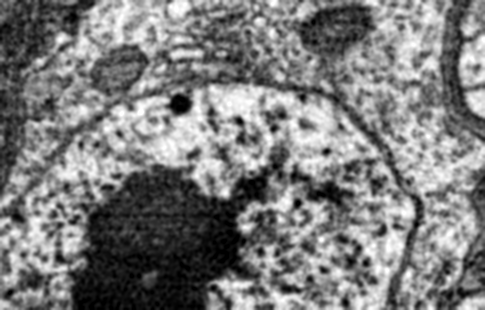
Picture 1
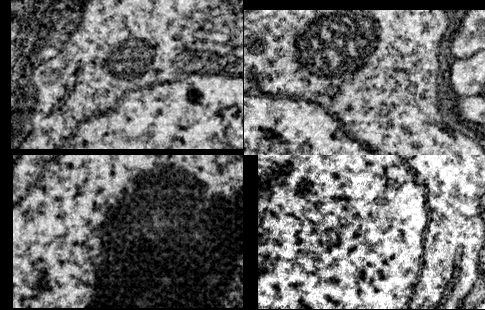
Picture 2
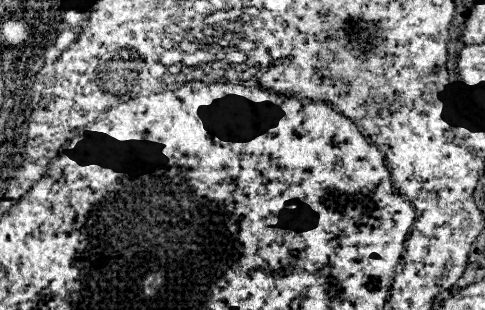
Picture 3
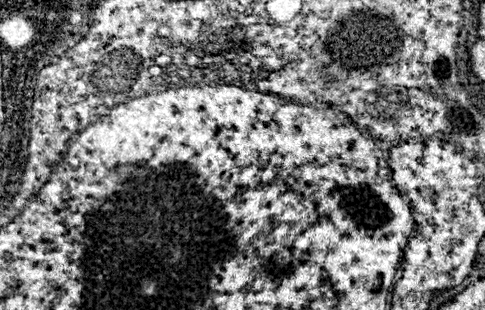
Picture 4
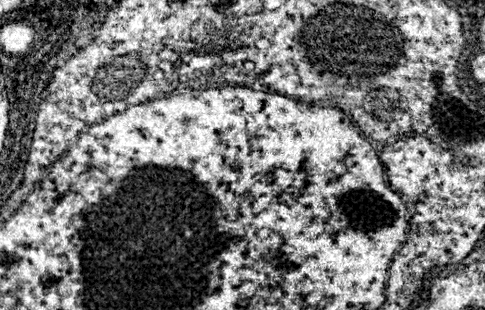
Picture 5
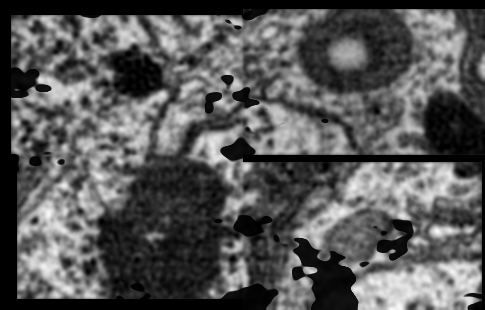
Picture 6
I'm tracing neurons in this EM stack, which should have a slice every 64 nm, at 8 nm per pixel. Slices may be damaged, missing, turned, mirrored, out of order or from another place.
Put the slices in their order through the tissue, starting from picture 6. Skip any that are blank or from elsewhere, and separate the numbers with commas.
6, 5, 4, 3, 1, 2

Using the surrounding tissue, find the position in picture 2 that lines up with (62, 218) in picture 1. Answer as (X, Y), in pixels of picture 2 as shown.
(71, 217)

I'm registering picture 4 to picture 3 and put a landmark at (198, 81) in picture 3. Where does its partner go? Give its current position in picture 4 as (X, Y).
(200, 80)

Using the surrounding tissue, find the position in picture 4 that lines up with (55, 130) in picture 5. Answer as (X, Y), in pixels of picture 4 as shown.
(54, 130)

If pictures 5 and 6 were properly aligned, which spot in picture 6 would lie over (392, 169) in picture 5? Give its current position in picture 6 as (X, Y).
(160, 32)

